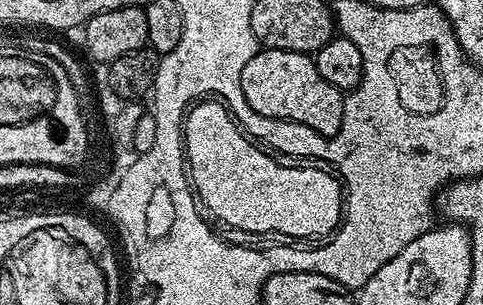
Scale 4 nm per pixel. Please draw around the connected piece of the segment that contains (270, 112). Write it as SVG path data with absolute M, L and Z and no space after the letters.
M259 48L258 53L244 63L240 87L248 107L255 113L277 121L312 127L324 137L332 137L340 131L344 119L343 90L332 87L332 83L316 71L313 56L283 49Z

